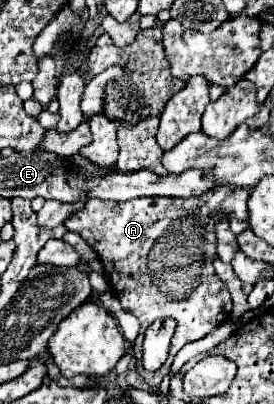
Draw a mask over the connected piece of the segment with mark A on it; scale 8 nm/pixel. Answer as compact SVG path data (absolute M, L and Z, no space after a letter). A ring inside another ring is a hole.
M217 186L209 194L191 198L153 196L133 202L101 202L99 198L89 198L83 210L63 222L67 230L77 232L97 252L105 278L123 310L139 318L141 332L133 344L135 370L149 386L157 386L165 378L173 356L187 342L207 336L215 326L229 320L231 296L213 268L213 260L217 258L215 224L221 218L247 220L247 198L249 188L231 186ZM167 316L177 320L169 358L157 372L147 372L142 364L145 330L155 320Z

